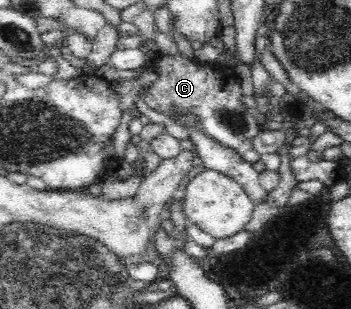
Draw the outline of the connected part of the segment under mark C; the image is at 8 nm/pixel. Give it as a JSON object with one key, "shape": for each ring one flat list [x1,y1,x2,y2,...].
{"shape":[[179,52,175,56,160,55,151,67,157,71,157,82,144,94,144,101,153,110,170,116,191,111,199,117,195,127,212,140,237,151,247,162,260,160,252,141,264,127,241,102,243,94,235,67,200,63,198,59,188,59]]}

